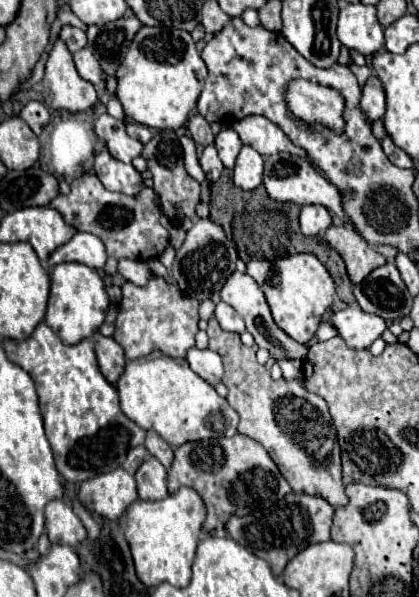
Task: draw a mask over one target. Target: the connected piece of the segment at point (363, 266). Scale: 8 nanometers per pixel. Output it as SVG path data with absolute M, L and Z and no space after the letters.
M342 225L342 227L328 227L324 239L340 253L340 257L346 263L348 275L352 283L360 283L364 277L368 277L376 267L384 265L386 259L376 253L356 229Z

